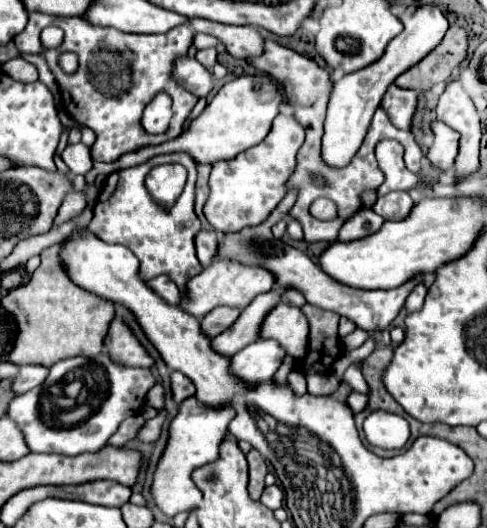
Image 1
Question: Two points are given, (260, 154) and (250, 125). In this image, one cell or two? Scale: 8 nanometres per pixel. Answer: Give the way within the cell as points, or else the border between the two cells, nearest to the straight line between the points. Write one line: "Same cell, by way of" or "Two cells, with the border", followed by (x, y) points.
Two cells, with the border (212, 166), (217, 161), (233, 159), (239, 153), (262, 143), (271, 130), (273, 121), (279, 113), (280, 105), (285, 101)

